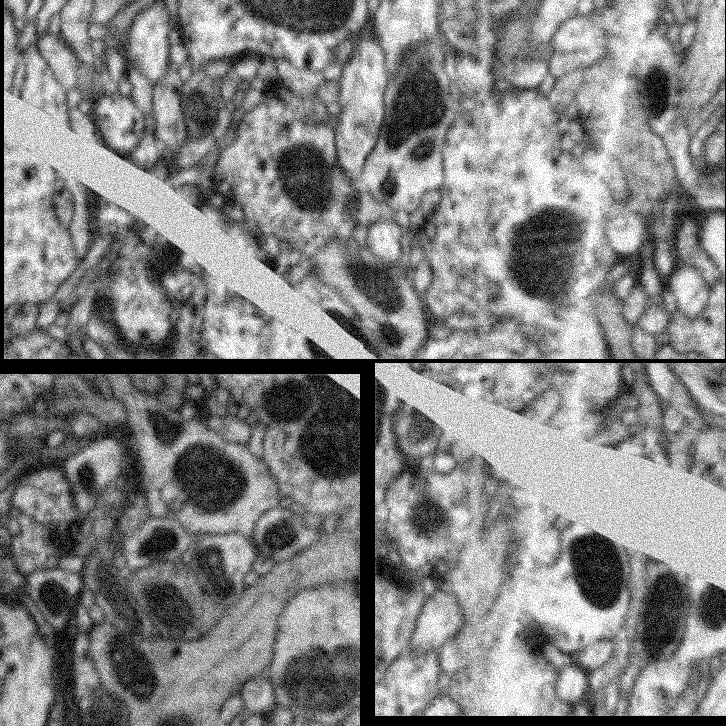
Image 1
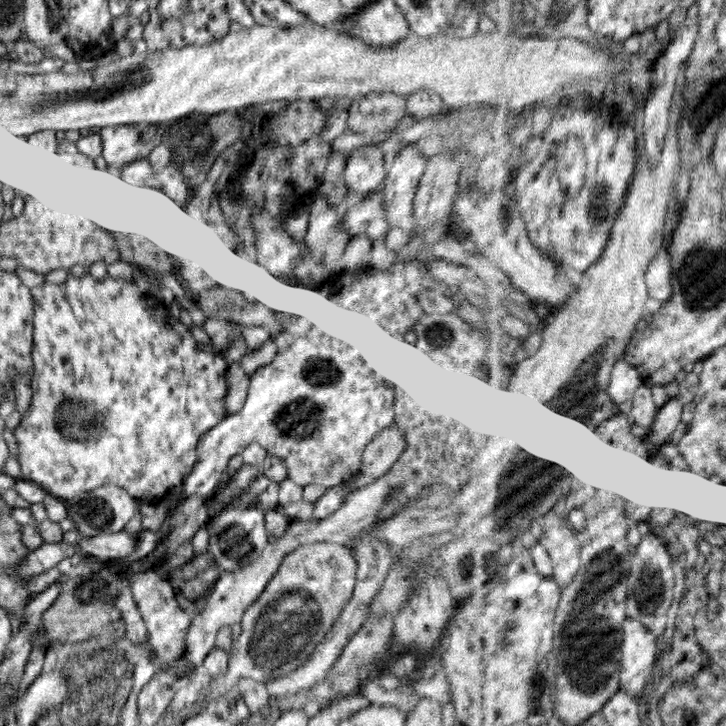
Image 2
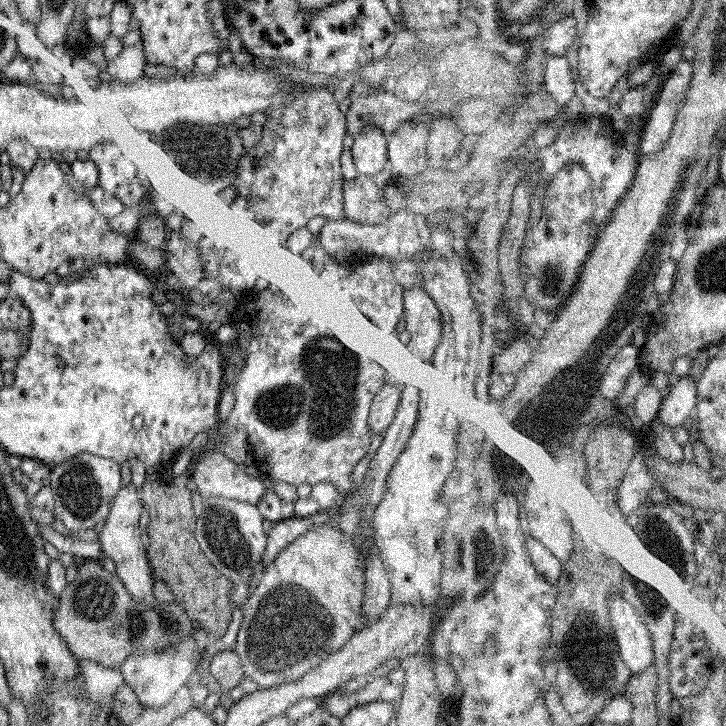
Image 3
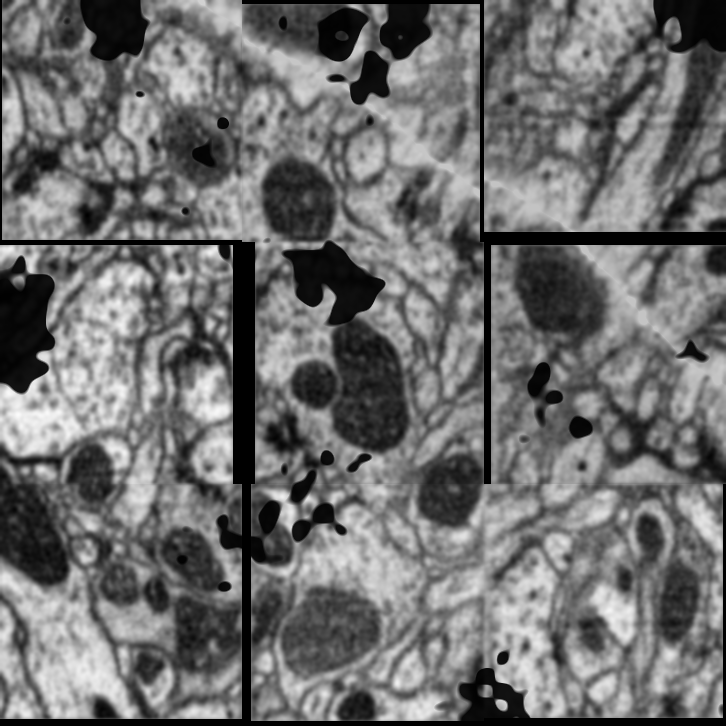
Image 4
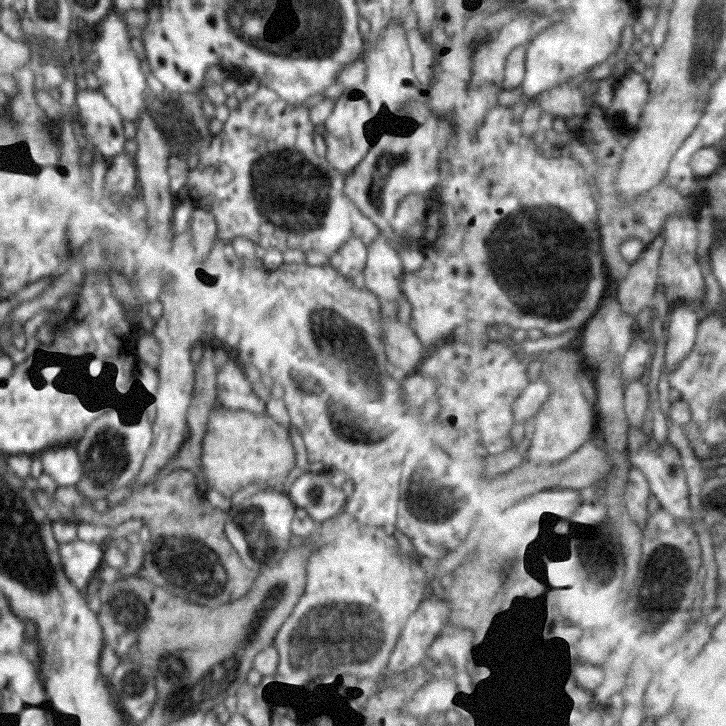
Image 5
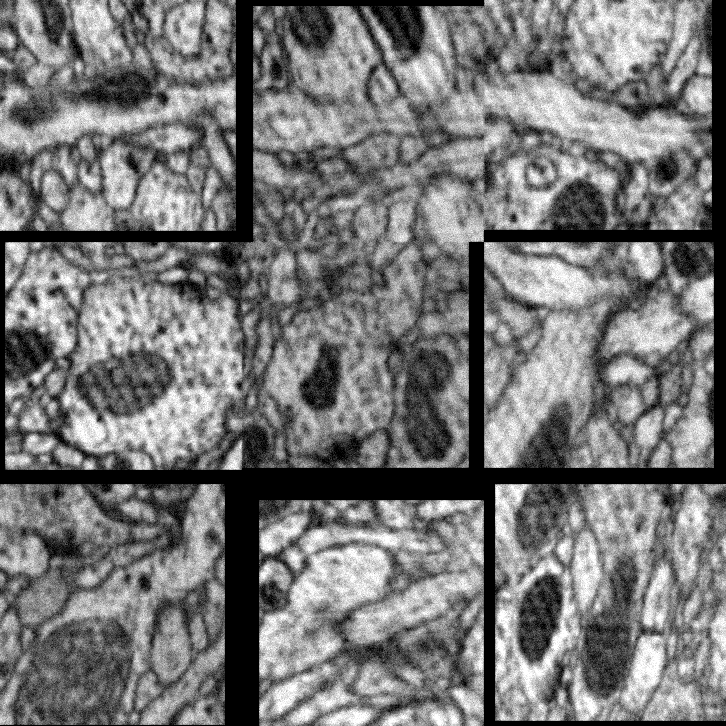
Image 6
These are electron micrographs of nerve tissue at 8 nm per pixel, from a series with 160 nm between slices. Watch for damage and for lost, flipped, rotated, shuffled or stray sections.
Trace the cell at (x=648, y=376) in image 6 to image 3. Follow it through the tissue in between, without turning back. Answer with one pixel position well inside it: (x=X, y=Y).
(x=627, y=363)

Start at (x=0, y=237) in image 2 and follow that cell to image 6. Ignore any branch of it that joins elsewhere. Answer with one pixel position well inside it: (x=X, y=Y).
(x=89, y=223)

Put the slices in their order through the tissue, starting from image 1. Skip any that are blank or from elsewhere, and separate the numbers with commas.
1, 5, 4, 3, 2, 6

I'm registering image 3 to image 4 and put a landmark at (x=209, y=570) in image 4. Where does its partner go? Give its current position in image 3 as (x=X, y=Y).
(x=189, y=585)

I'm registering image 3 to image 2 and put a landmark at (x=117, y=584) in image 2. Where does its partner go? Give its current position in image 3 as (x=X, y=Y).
(x=106, y=586)

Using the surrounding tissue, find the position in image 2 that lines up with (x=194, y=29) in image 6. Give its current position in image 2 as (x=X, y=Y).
(x=196, y=3)

